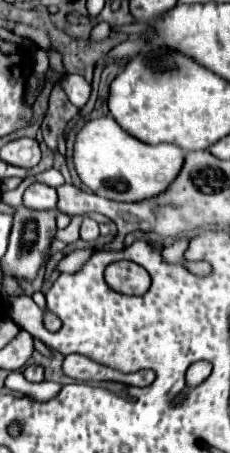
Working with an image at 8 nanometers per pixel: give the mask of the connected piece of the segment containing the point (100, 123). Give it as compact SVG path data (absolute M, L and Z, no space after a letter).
M111 116L89 120L75 140L75 168L85 186L117 202L141 202L163 194L185 164L185 152L175 144L145 144L129 136Z

